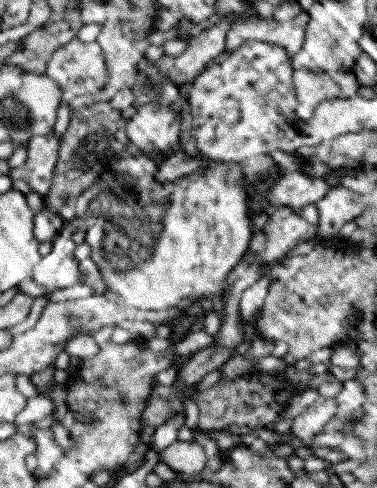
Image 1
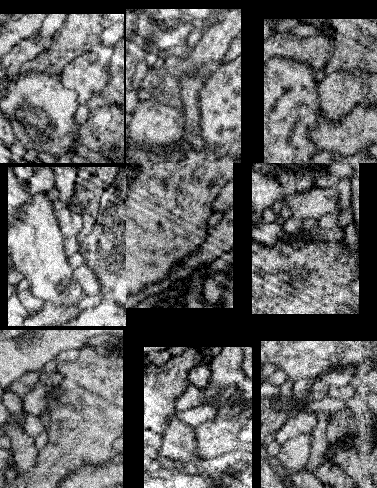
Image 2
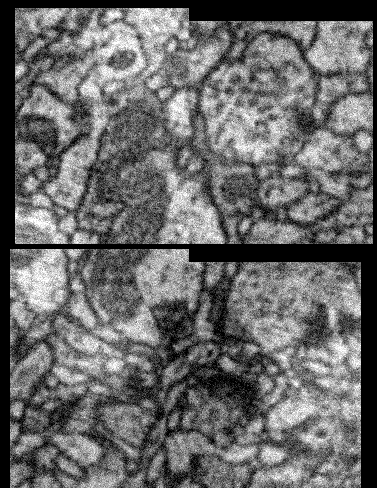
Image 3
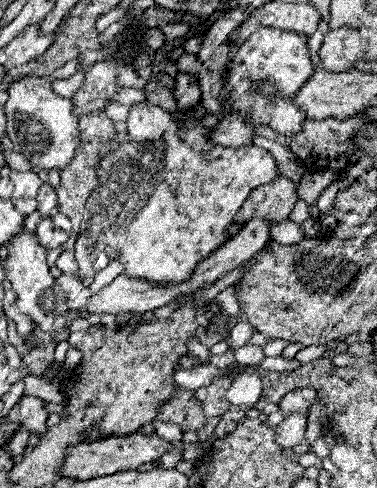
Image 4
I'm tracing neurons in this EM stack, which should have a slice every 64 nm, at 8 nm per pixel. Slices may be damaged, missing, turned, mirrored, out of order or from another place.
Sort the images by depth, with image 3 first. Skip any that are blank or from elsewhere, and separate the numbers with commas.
3, 1, 2, 4

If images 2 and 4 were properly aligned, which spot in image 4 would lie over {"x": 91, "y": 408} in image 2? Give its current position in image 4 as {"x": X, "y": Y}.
{"x": 104, "y": 387}

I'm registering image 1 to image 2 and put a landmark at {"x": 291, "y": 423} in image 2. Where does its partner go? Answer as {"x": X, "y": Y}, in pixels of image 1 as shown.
{"x": 299, "y": 402}

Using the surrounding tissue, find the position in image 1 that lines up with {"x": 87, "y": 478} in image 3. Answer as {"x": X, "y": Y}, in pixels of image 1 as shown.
{"x": 93, "y": 448}

